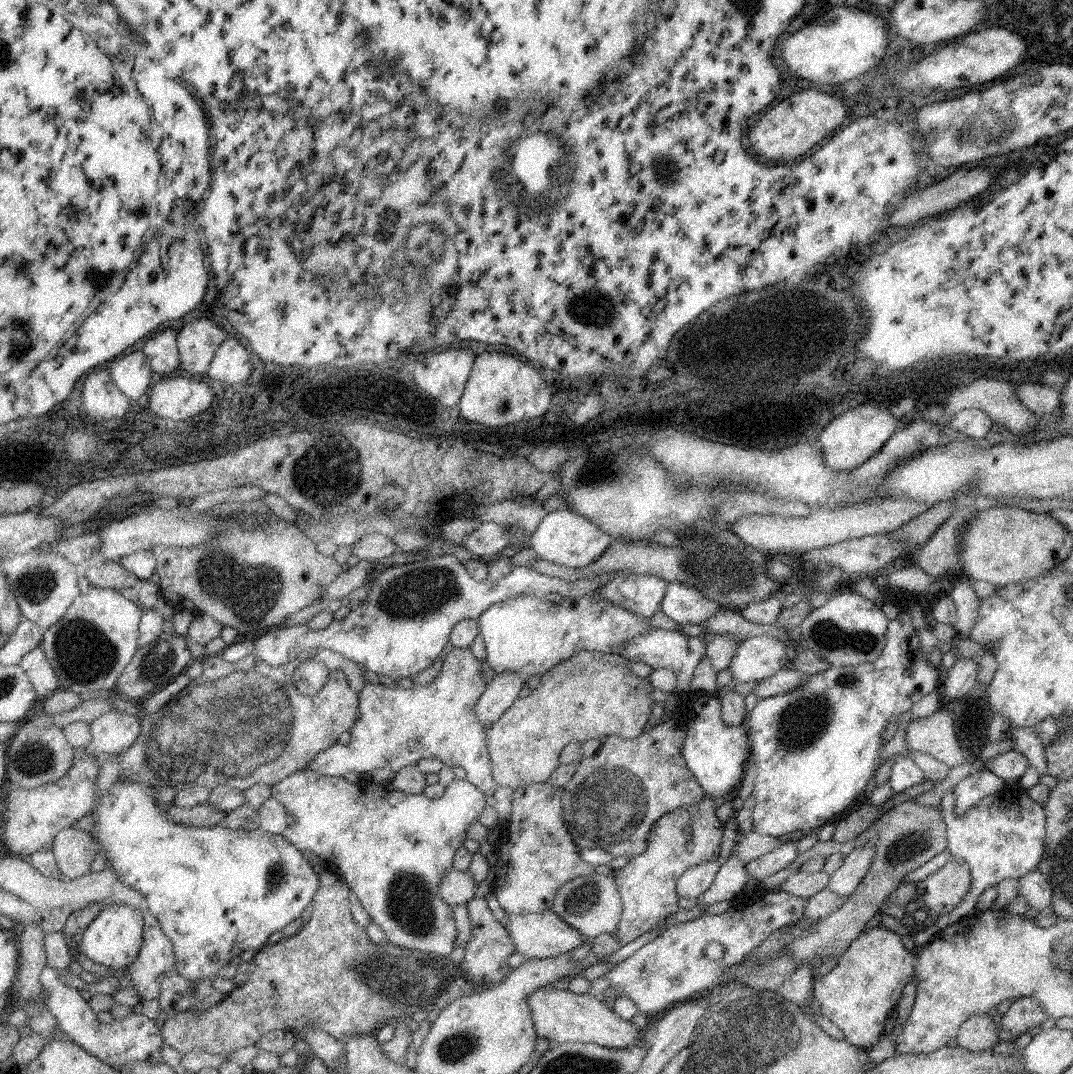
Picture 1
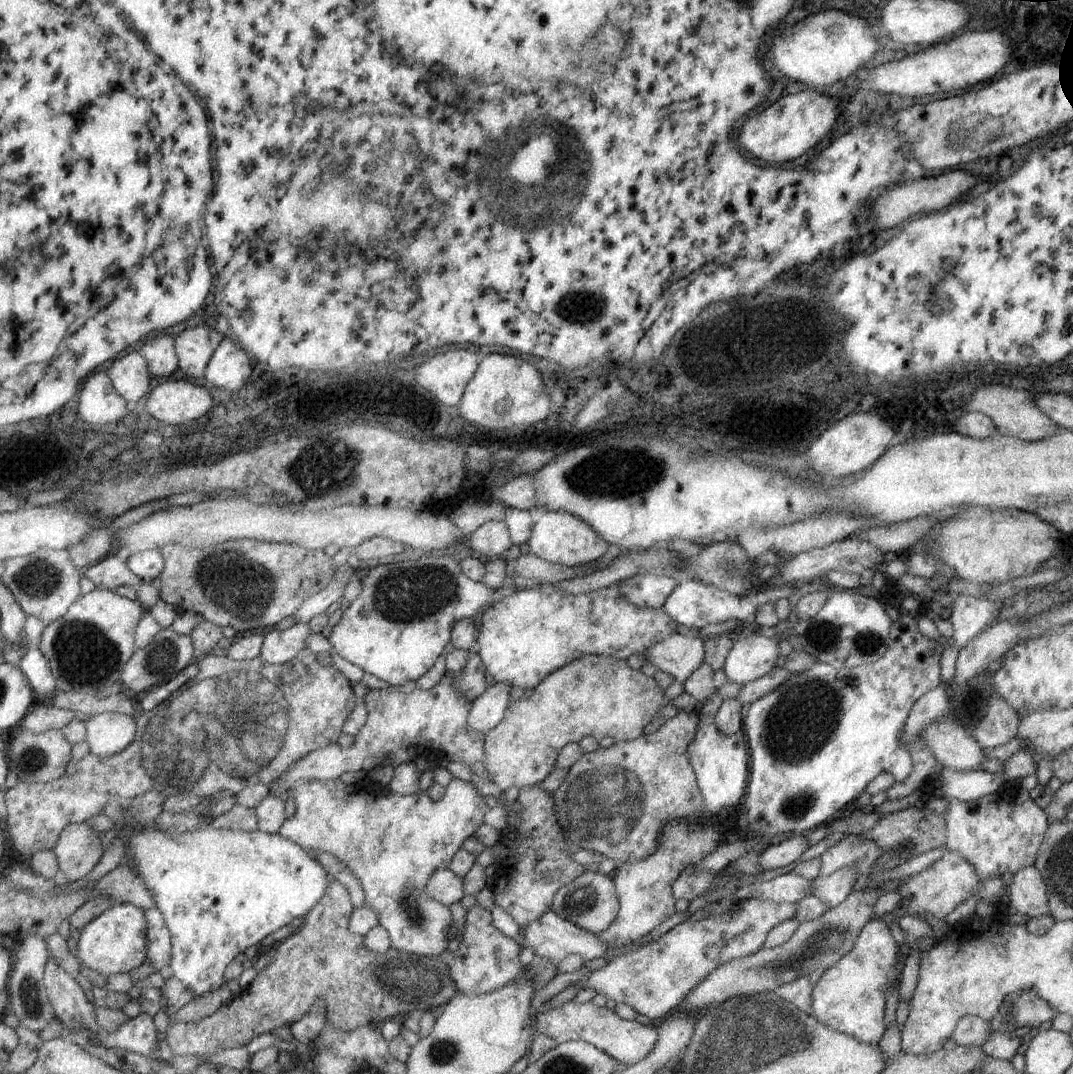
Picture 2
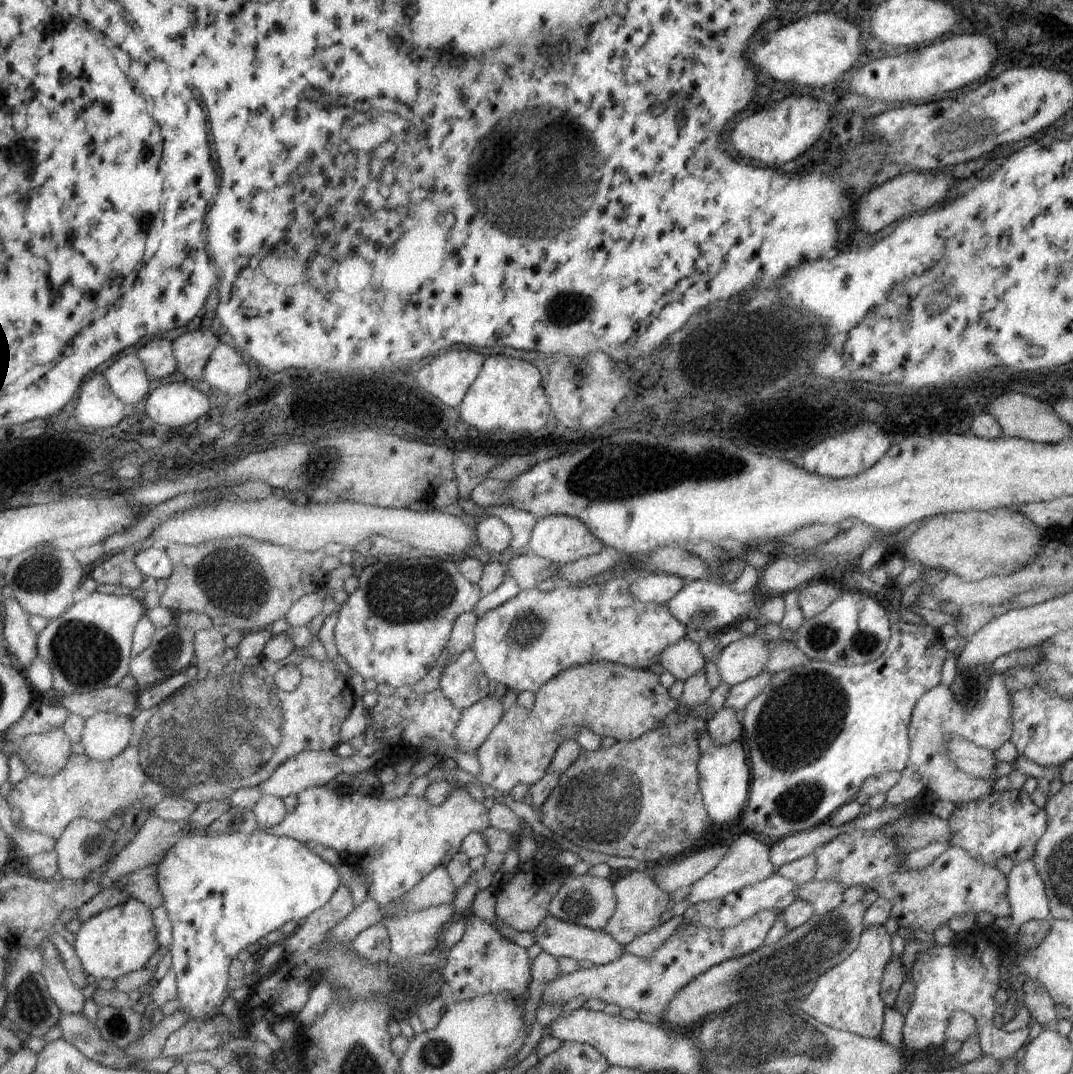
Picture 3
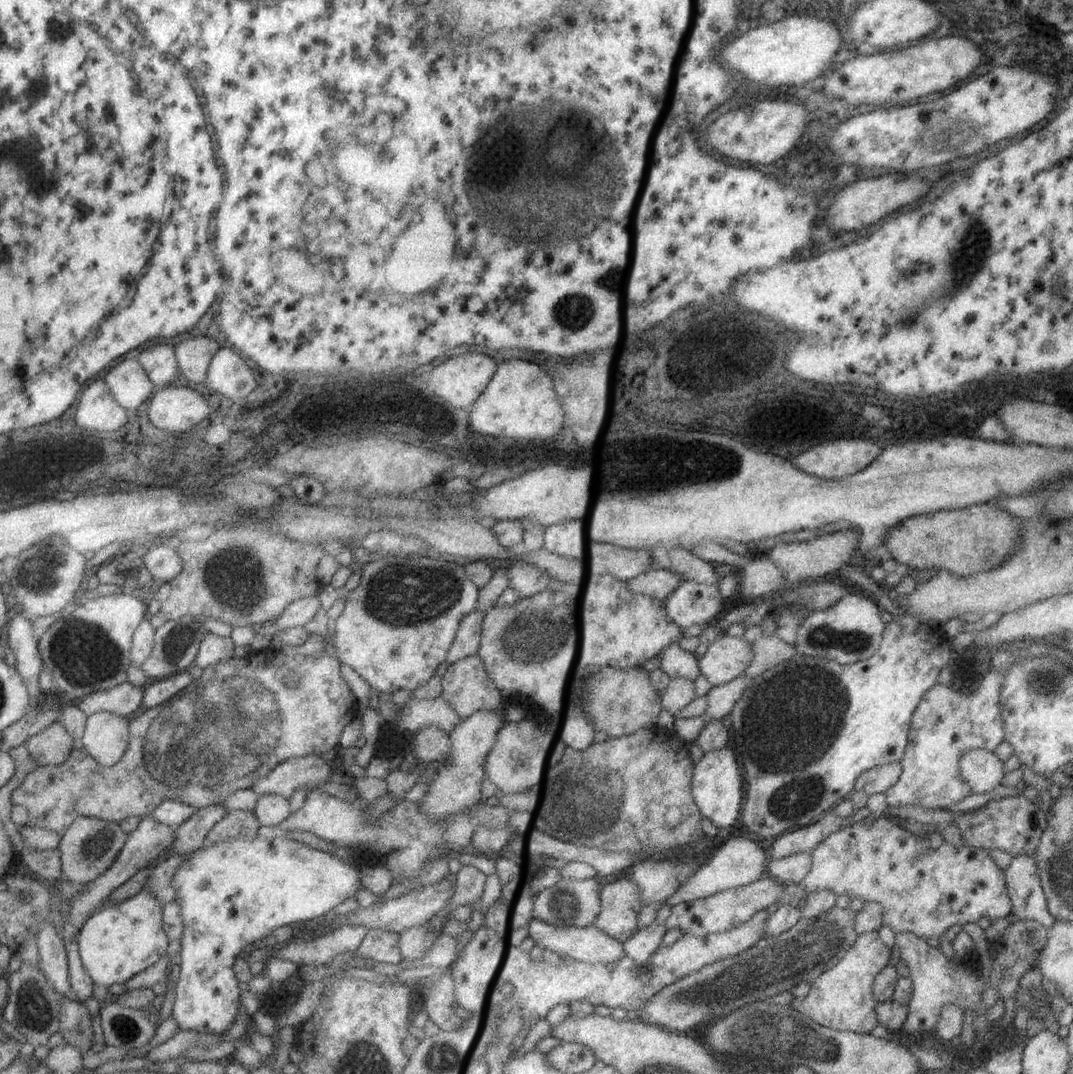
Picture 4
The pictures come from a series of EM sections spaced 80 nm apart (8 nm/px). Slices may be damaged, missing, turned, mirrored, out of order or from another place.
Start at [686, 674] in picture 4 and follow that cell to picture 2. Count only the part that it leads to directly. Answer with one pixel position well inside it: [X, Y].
[678, 657]

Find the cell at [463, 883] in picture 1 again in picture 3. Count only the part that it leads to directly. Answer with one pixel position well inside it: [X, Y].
[437, 889]

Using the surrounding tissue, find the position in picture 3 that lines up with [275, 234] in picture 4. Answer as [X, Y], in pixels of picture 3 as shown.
[271, 233]

